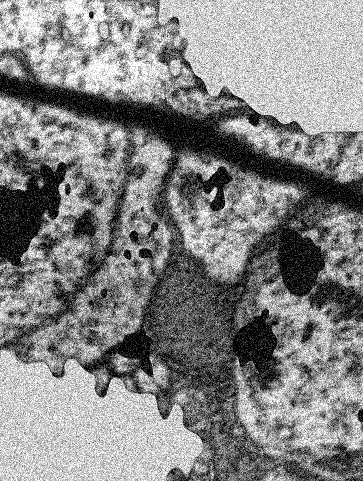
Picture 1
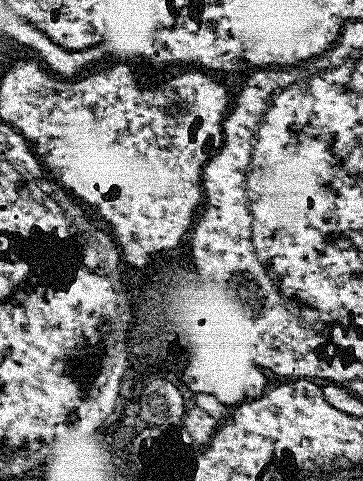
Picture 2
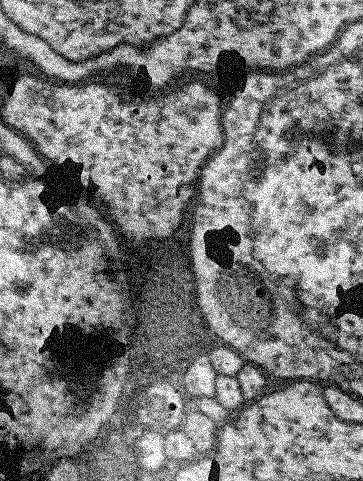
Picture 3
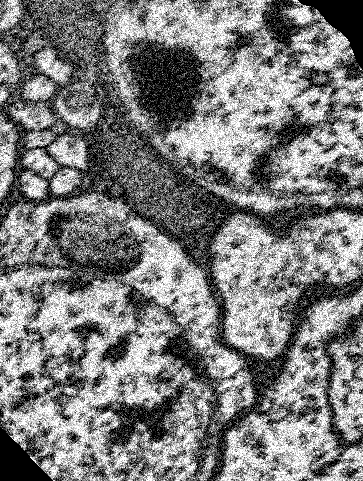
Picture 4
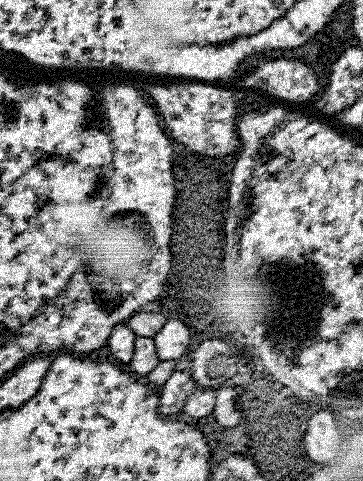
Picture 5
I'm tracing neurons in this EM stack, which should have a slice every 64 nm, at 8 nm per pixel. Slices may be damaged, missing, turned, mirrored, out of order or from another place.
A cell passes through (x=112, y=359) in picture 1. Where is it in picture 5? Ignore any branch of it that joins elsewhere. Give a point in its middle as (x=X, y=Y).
(x=143, y=324)

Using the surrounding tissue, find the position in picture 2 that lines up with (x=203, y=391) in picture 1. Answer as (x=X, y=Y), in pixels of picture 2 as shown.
(x=149, y=380)

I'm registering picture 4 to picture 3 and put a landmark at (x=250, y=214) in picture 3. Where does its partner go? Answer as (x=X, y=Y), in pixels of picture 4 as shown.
(x=151, y=307)

